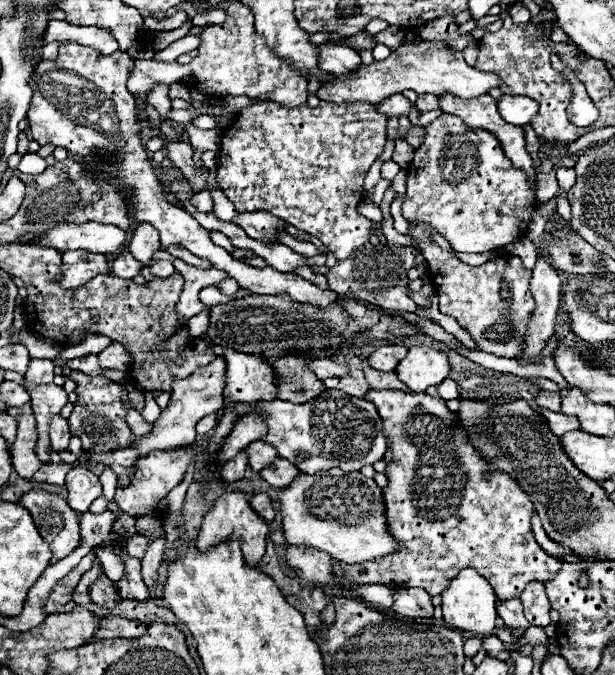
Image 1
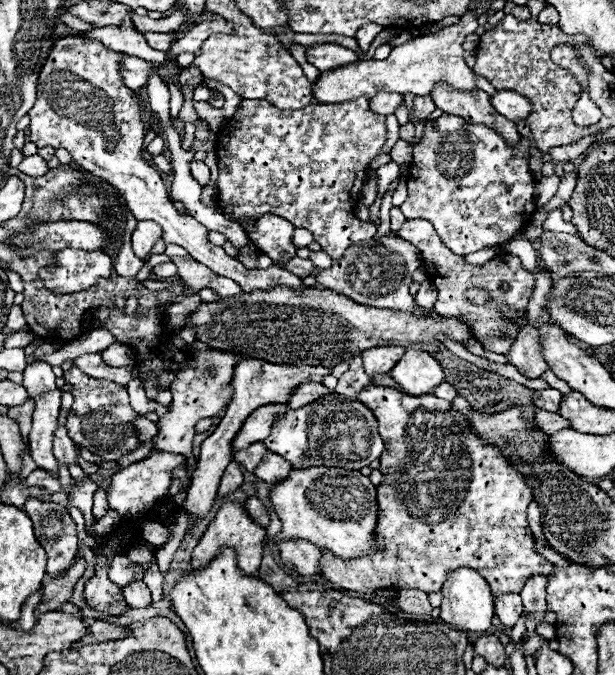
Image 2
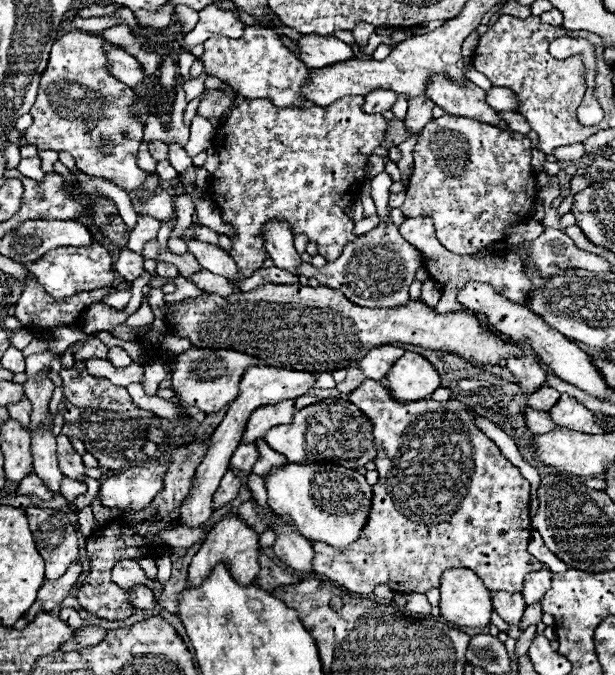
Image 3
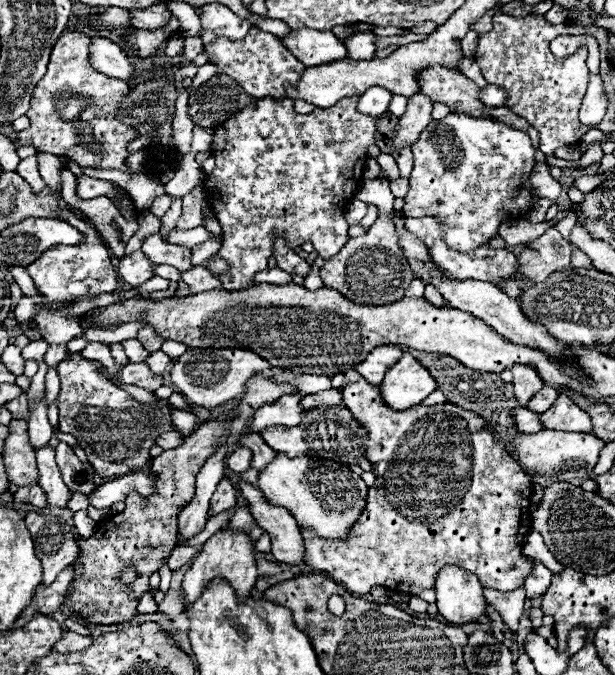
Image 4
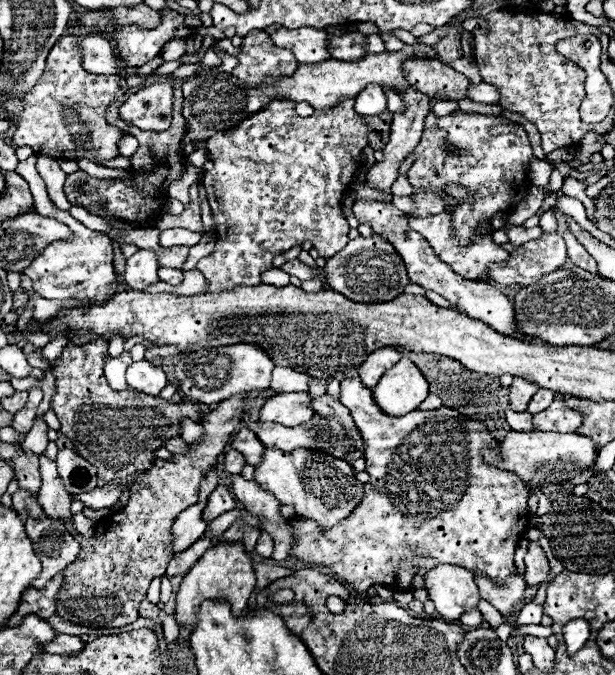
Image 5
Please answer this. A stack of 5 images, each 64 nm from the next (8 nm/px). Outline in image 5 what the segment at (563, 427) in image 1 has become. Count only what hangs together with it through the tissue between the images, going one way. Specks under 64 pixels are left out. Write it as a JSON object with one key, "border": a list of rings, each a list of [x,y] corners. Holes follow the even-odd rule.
{"border":[[[508,410],[506,412],[506,422],[512,430],[518,430],[518,432],[528,432],[528,430],[534,430],[532,428],[532,414],[530,412],[512,412]]]}

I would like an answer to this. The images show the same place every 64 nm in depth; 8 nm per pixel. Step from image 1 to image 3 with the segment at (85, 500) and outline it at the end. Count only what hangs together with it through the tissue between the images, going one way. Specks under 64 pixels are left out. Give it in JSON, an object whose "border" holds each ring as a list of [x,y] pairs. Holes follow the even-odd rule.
{"border":[[[90,506],[78,512],[78,530],[80,530],[84,536],[92,536],[92,532],[96,530],[96,526],[98,526],[98,524],[96,524],[96,520],[94,520],[94,516],[92,516]]]}

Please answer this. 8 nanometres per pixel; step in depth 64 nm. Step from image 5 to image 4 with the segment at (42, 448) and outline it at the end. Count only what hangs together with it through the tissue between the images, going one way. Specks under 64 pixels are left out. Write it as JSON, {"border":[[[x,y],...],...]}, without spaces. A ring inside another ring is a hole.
{"border":[[[44,396],[42,400],[34,406],[32,416],[30,416],[30,428],[28,428],[28,438],[32,448],[44,448],[48,444],[48,440],[52,438],[54,428],[50,426],[48,418],[46,418],[46,404],[44,404]]]}

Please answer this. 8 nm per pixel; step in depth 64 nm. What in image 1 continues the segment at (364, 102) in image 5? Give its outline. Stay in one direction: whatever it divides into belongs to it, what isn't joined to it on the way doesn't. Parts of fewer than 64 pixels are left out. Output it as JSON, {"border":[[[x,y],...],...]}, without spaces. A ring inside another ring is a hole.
{"border":[[[392,94],[392,96],[388,96],[388,98],[384,98],[380,104],[376,104],[374,106],[380,114],[386,114],[386,116],[392,116],[392,114],[408,114],[412,108],[410,108],[410,102],[408,102],[408,98],[406,96],[396,96],[396,94]]]}

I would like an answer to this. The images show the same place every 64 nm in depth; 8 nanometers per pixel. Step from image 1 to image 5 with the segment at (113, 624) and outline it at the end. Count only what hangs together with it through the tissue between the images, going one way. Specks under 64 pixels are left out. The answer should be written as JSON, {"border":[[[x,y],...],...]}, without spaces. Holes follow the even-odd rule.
{"border":[[[60,634],[60,636],[54,636],[44,648],[42,648],[46,654],[60,654],[60,656],[68,656],[68,654],[74,654],[78,650],[82,650],[82,642],[78,636],[68,636],[68,634]]]}

